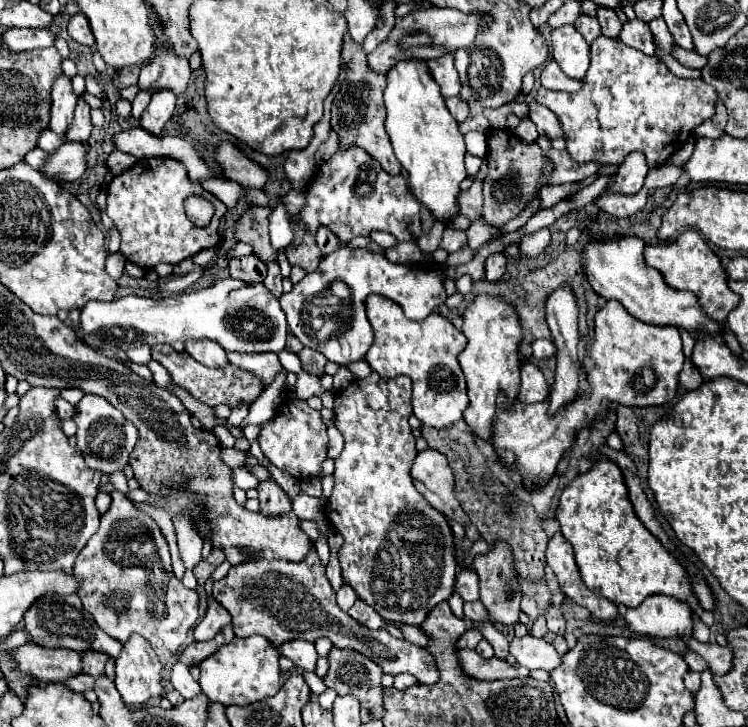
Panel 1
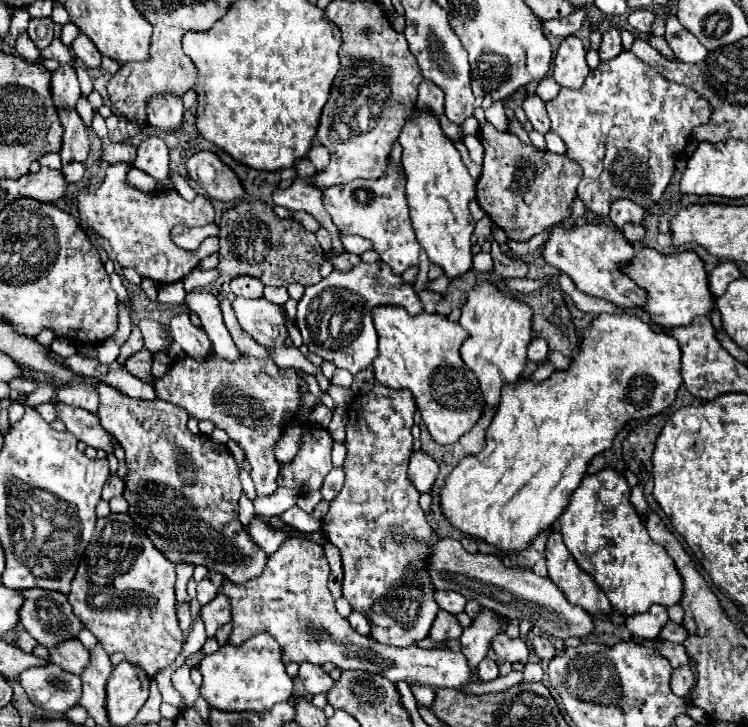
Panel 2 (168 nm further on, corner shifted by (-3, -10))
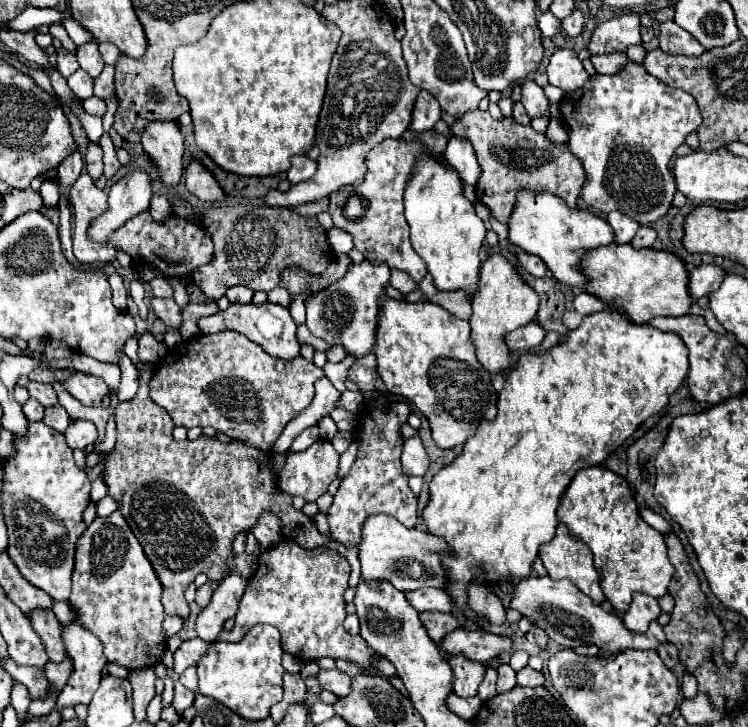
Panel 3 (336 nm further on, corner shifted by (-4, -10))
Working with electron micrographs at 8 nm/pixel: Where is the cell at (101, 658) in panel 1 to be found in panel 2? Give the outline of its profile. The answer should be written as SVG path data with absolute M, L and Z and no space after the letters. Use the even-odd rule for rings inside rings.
M68 639L68 643L60 643L60 647L52 647L50 661L68 673L80 675L90 661L90 653L78 639Z

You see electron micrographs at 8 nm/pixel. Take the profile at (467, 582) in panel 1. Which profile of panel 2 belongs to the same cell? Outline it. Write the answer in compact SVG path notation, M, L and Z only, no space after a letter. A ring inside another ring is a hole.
M436 591L434 599L436 599L440 609L444 609L444 611L448 611L452 615L462 613L464 605L466 605L466 599L460 593L456 593L456 591Z

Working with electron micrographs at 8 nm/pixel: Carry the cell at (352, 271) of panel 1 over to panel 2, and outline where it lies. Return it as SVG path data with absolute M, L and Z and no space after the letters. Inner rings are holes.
M360 263L346 273L332 271L320 283L310 285L298 301L296 321L310 353L318 353L322 359L332 361L336 367L356 375L358 371L370 367L378 355L378 335L372 323L372 309L376 305L390 303L404 303L404 309L410 315L424 311L416 291L410 285L404 285L404 281L394 275L386 263ZM332 315L338 315L338 337L332 337L330 333Z

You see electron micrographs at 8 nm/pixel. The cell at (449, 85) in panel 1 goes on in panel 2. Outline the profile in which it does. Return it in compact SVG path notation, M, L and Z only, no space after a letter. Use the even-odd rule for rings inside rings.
M422 81L418 87L418 111L432 111L432 115L440 117L444 113L444 93L432 83L432 81Z

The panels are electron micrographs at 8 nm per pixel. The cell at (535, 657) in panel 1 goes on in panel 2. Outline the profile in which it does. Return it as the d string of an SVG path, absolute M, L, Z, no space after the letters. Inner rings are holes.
M500 633L492 639L490 647L496 651L496 655L502 661L518 661L518 663L528 663L528 647L522 639L510 639L506 633Z

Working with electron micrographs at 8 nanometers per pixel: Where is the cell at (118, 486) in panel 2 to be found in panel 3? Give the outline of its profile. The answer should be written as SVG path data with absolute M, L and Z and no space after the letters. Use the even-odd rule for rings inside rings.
M97 477L91 485L91 497L93 497L93 501L99 501L105 495L107 495L107 483L103 481L103 477Z

